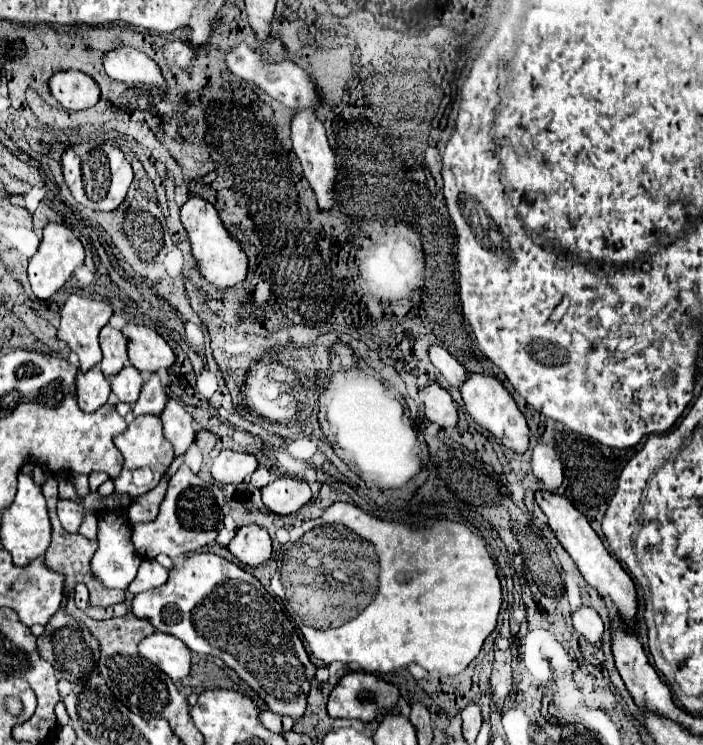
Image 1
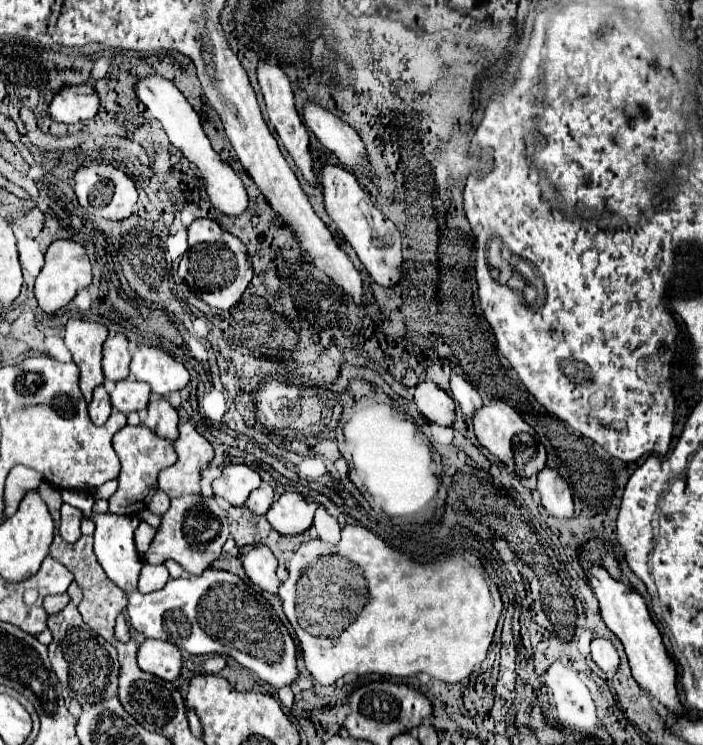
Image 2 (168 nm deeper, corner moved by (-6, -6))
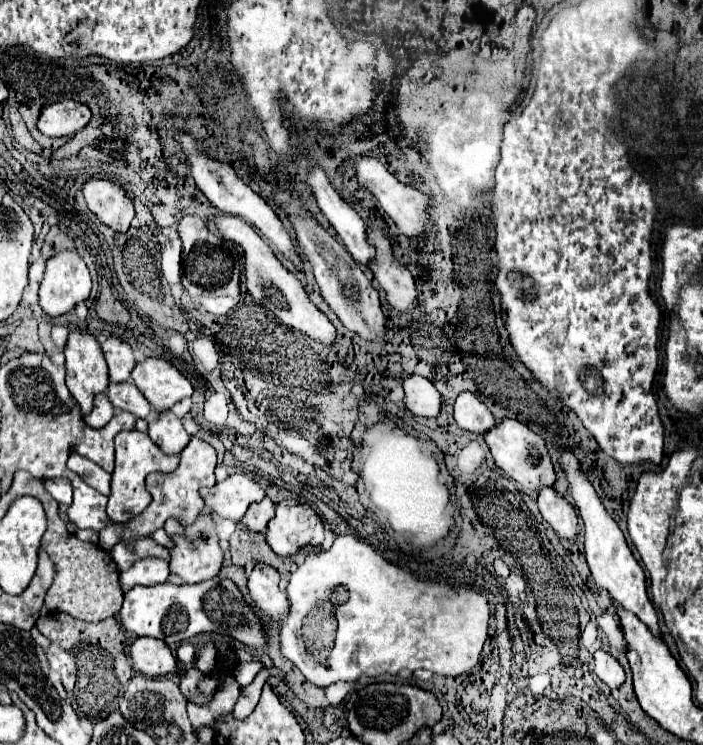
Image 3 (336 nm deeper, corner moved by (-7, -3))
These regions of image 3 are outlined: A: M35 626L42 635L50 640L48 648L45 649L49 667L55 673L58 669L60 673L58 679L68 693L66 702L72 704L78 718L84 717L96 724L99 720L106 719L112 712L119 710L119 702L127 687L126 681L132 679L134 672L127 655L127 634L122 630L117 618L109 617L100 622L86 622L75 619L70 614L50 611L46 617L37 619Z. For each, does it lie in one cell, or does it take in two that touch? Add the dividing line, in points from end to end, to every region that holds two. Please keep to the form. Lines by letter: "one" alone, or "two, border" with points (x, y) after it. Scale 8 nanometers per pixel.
A: one

